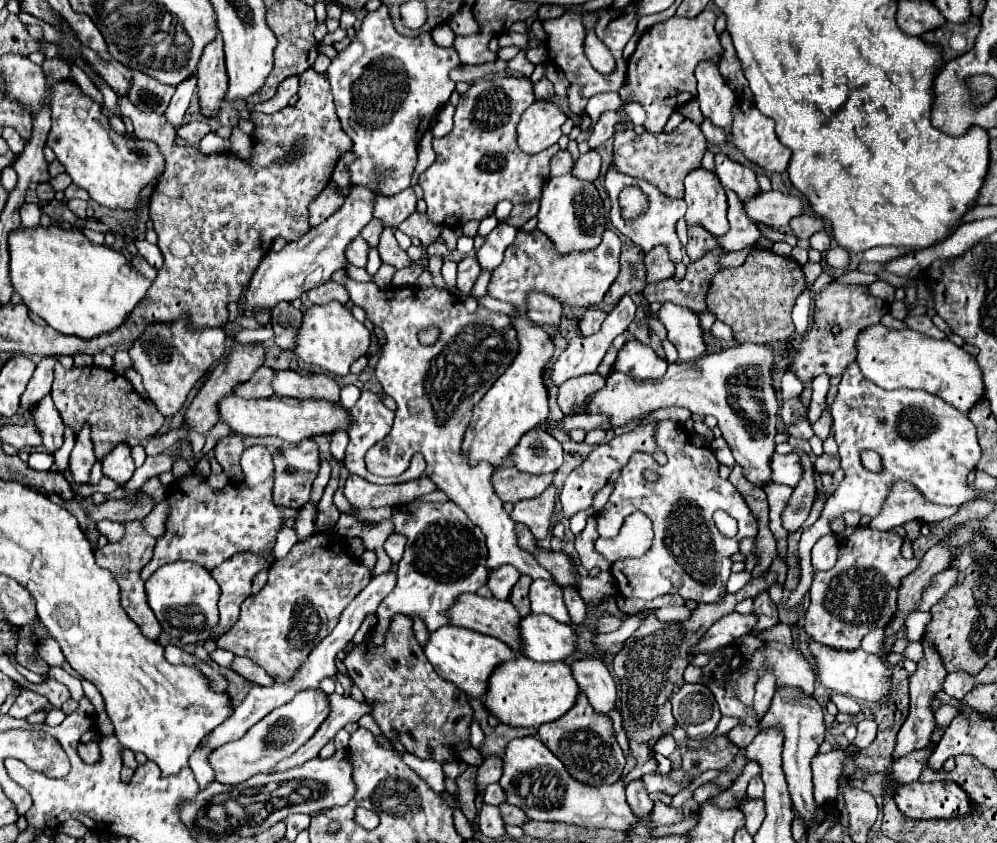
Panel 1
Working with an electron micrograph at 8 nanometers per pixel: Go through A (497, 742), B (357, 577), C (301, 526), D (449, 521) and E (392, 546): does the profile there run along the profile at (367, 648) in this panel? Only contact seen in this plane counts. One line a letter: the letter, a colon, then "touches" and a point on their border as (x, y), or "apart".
A: touches (471, 707)
B: apart
C: apart
D: touches (387, 627)
E: apart

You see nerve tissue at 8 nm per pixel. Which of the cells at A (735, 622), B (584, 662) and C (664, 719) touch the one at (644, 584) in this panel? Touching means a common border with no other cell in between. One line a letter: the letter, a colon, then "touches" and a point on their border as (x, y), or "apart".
A: apart
B: apart
C: touches (713, 602)

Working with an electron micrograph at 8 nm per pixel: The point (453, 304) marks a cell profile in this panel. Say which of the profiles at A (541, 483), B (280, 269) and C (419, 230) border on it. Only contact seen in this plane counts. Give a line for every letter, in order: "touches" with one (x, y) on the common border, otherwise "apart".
A: touches (493, 487)
B: touches (336, 270)
C: apart

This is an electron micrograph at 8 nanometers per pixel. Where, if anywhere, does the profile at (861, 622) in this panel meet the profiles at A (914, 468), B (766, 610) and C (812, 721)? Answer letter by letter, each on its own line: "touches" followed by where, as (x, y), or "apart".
A: touches (810, 584)
B: apart
C: apart

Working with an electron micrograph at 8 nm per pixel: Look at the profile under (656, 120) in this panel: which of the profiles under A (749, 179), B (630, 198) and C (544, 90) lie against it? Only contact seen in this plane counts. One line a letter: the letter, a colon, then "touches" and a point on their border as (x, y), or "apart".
A: apart
B: apart
C: apart

